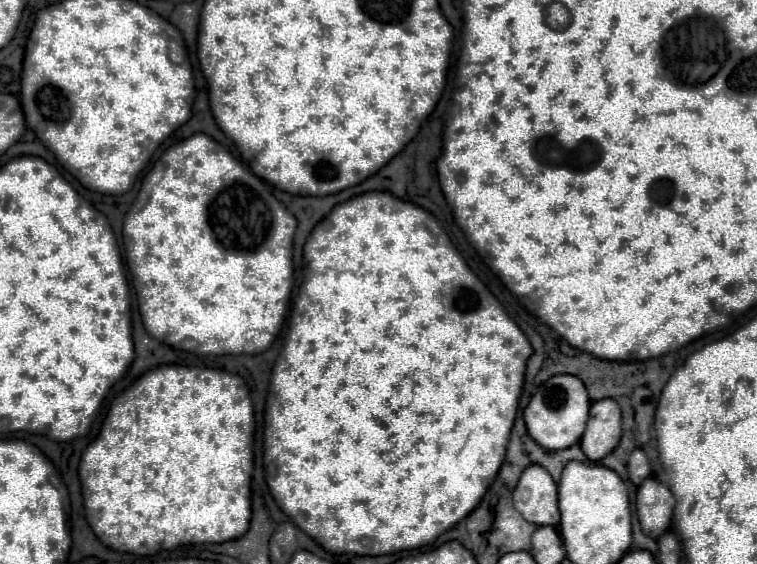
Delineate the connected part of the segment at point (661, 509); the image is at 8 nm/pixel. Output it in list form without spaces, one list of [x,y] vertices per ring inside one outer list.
[[[646,478],[636,496],[636,510],[644,534],[648,534],[650,538],[660,538],[670,526],[674,504],[676,500],[666,486],[662,486],[654,478]]]

